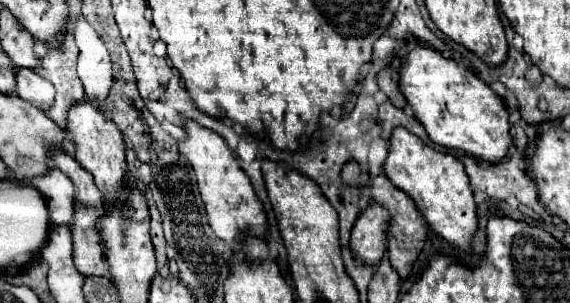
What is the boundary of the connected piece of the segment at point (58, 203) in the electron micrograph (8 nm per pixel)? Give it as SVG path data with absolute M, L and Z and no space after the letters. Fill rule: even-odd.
M56 166L48 168L42 176L28 180L46 200L50 222L52 224L72 224L72 206L74 206L74 186L70 178L64 176Z

